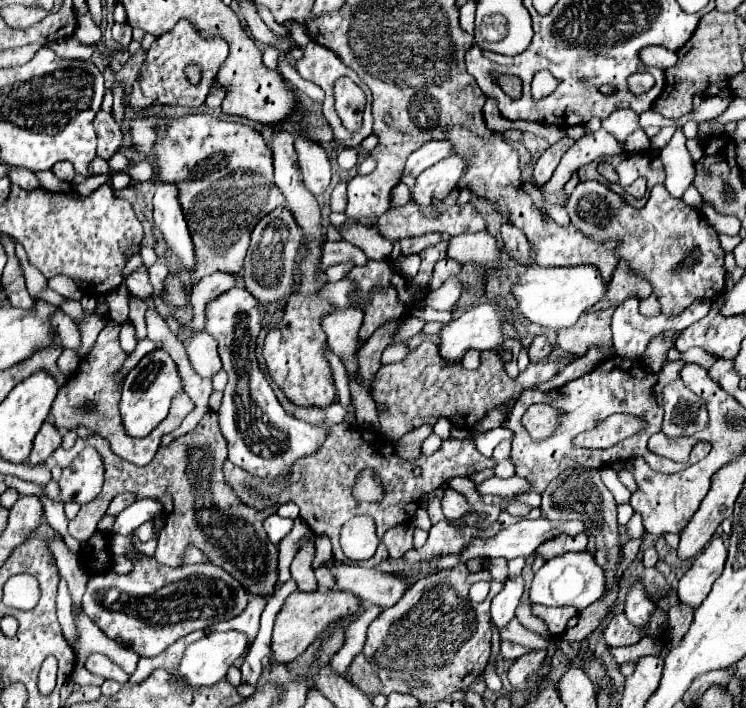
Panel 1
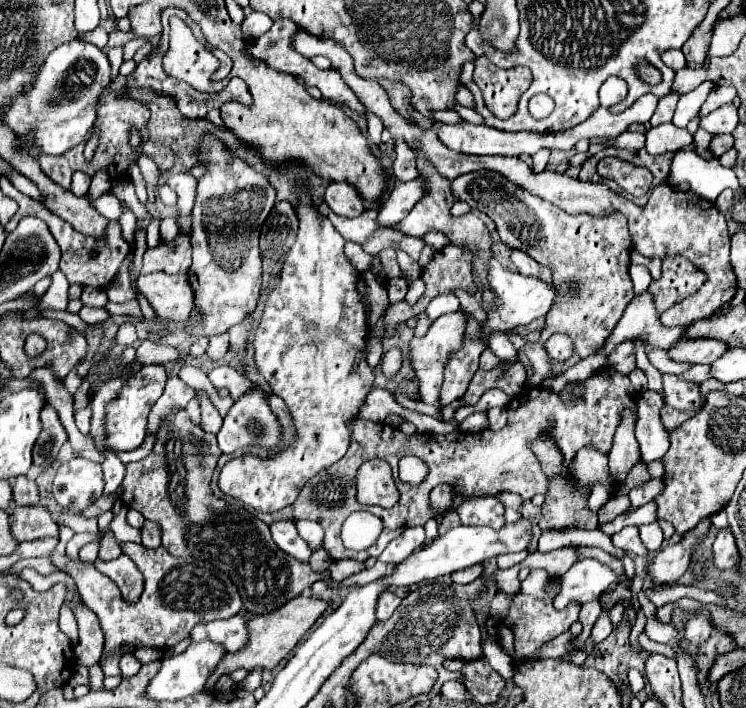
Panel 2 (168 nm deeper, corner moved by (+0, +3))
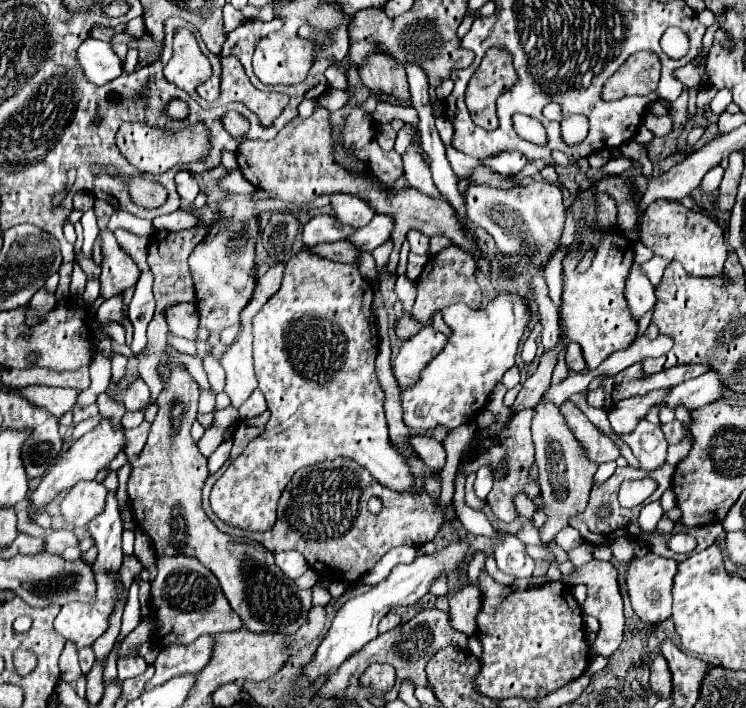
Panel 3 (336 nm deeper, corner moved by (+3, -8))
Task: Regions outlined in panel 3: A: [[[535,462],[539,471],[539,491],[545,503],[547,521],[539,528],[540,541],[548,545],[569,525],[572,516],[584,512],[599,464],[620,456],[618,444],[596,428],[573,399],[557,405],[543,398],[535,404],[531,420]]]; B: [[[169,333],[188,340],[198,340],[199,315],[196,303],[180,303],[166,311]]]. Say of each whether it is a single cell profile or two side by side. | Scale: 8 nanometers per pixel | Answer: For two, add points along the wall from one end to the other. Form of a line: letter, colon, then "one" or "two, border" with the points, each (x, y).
A: two, border (559, 405), (561, 414), (582, 445), (586, 455), (590, 460), (598, 464)
B: one

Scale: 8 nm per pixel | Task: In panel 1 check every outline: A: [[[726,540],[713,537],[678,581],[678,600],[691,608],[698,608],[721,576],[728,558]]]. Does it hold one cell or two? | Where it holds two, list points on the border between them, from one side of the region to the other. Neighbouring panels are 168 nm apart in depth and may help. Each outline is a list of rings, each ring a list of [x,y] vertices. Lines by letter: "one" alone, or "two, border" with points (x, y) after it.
A: one

